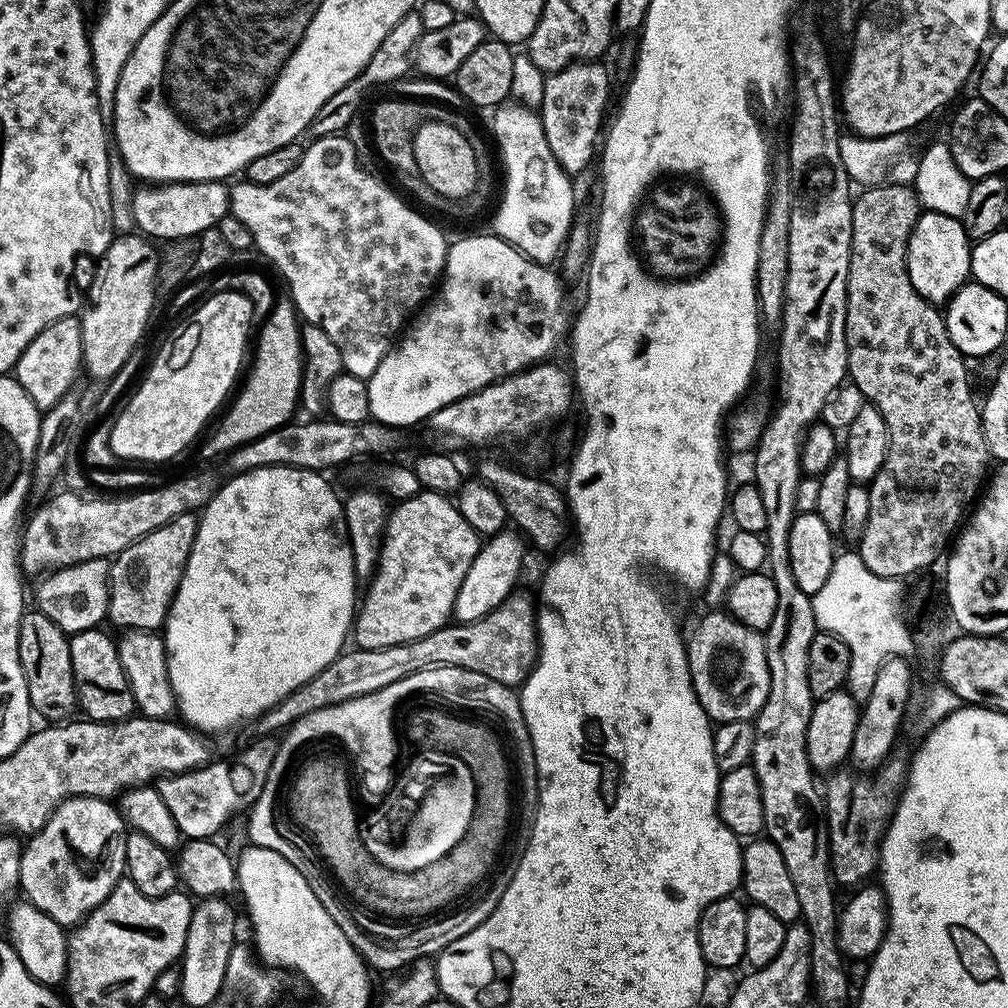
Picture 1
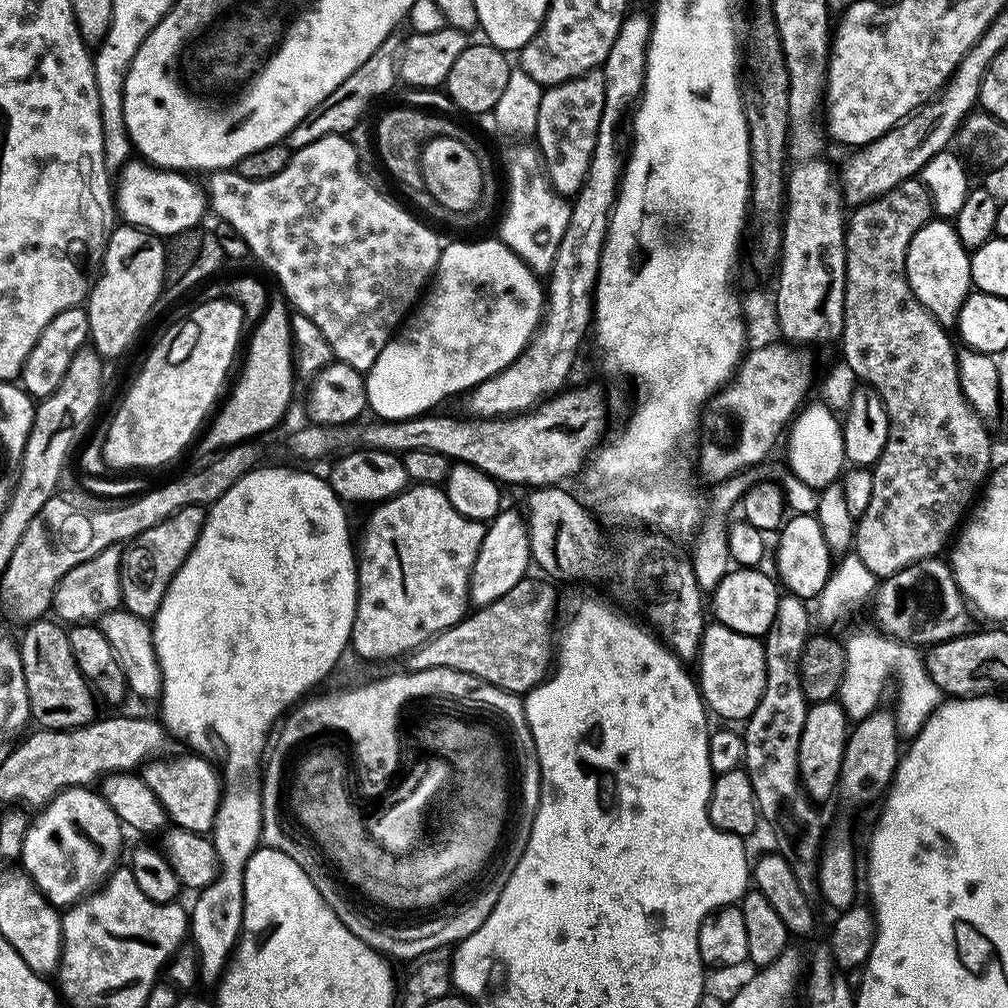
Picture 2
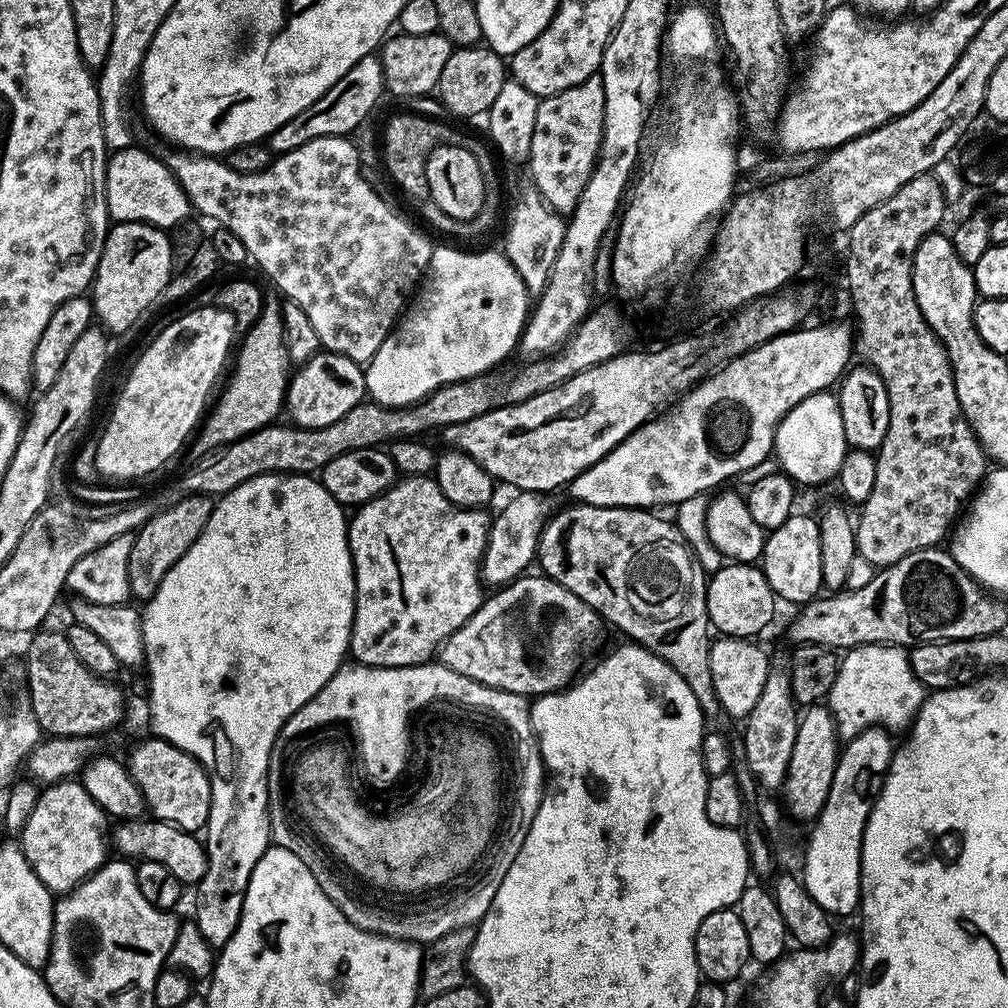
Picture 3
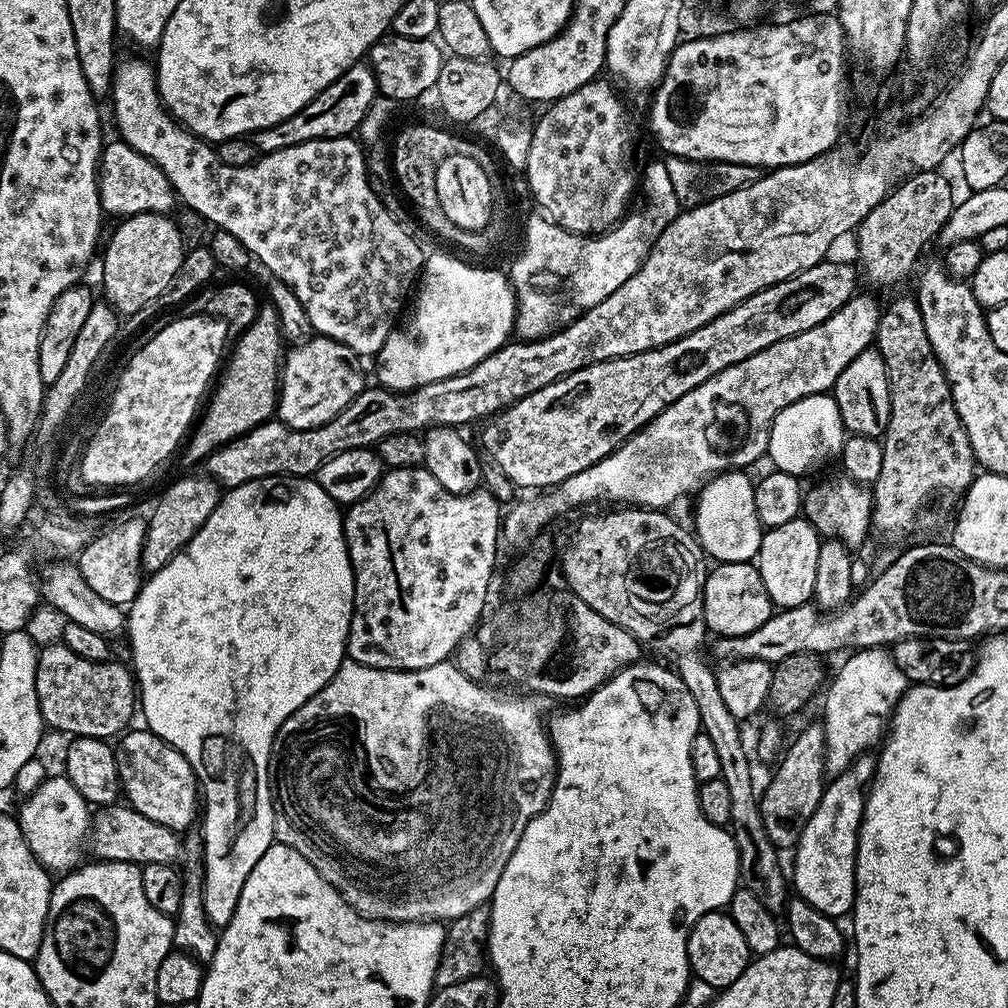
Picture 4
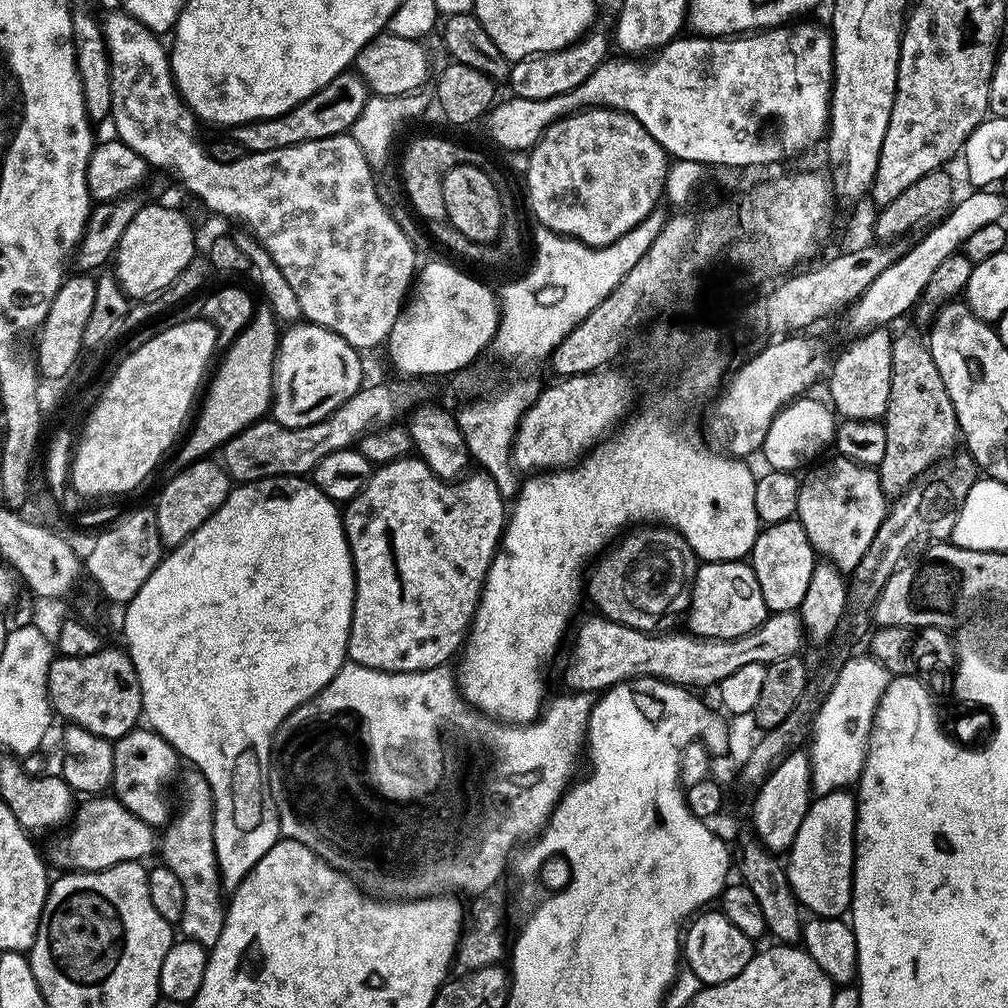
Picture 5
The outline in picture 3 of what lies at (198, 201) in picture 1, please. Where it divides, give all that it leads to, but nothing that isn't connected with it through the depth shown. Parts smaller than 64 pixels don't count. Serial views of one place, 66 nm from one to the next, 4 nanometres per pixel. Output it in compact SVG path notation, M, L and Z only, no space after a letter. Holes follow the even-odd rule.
M133 146L111 153L104 165L104 189L108 215L115 223L138 222L152 224L156 228L172 230L190 213L188 195L176 180L167 163L151 156L144 148Z

